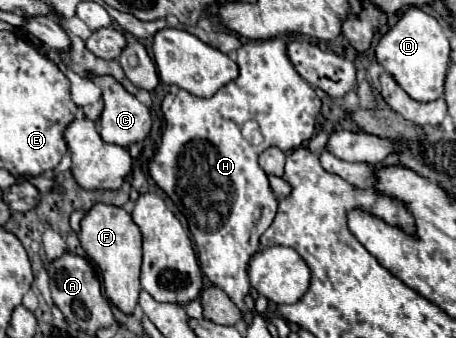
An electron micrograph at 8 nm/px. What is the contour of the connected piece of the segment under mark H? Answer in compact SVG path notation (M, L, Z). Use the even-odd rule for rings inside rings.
M276 37L276 39L266 39L266 41L250 41L250 43L246 43L246 45L242 45L242 47L238 49L238 59L236 59L236 61L238 61L238 71L240 71L238 77L236 77L234 81L226 83L222 89L218 89L218 93L214 93L214 97L194 97L194 95L188 93L186 89L180 89L178 93L168 93L168 95L164 97L164 101L162 101L162 113L164 113L166 127L164 127L164 131L162 131L162 143L160 143L160 147L154 151L154 155L152 155L150 161L148 161L148 175L156 181L156 185L158 185L172 201L176 201L176 205L180 207L180 211L186 215L188 227L190 227L190 233L192 233L192 239L194 239L196 249L198 249L198 259L200 259L200 267L202 267L204 275L206 275L216 287L224 289L224 291L228 293L228 297L230 297L240 309L244 309L244 301L242 301L242 299L244 299L244 295L246 295L248 289L250 289L250 281L248 281L248 261L250 261L250 257L260 249L260 241L258 241L258 239L260 239L260 235L270 227L270 223L274 221L276 207L278 207L278 201L276 201L274 193L270 191L268 177L266 177L264 169L258 165L258 153L262 153L262 151L268 149L268 147L278 147L278 149L282 149L282 151L290 151L290 149L304 147L304 145L310 141L312 133L314 133L316 115L320 113L320 99L318 99L318 95L314 93L314 89L294 71L292 63L288 61L288 57L286 57L286 39ZM250 119L254 119L254 121L258 123L258 127L262 129L264 141L262 141L260 145L250 145L250 143L242 137L242 125L244 125L246 121L250 121Z

